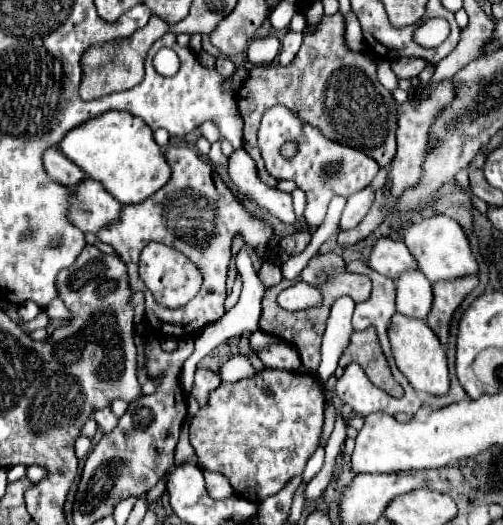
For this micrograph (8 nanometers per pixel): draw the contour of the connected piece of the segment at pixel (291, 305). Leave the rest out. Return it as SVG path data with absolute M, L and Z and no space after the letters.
M306 283L295 284L283 290L277 297L278 304L288 311L300 311L310 304L320 302L320 292Z

